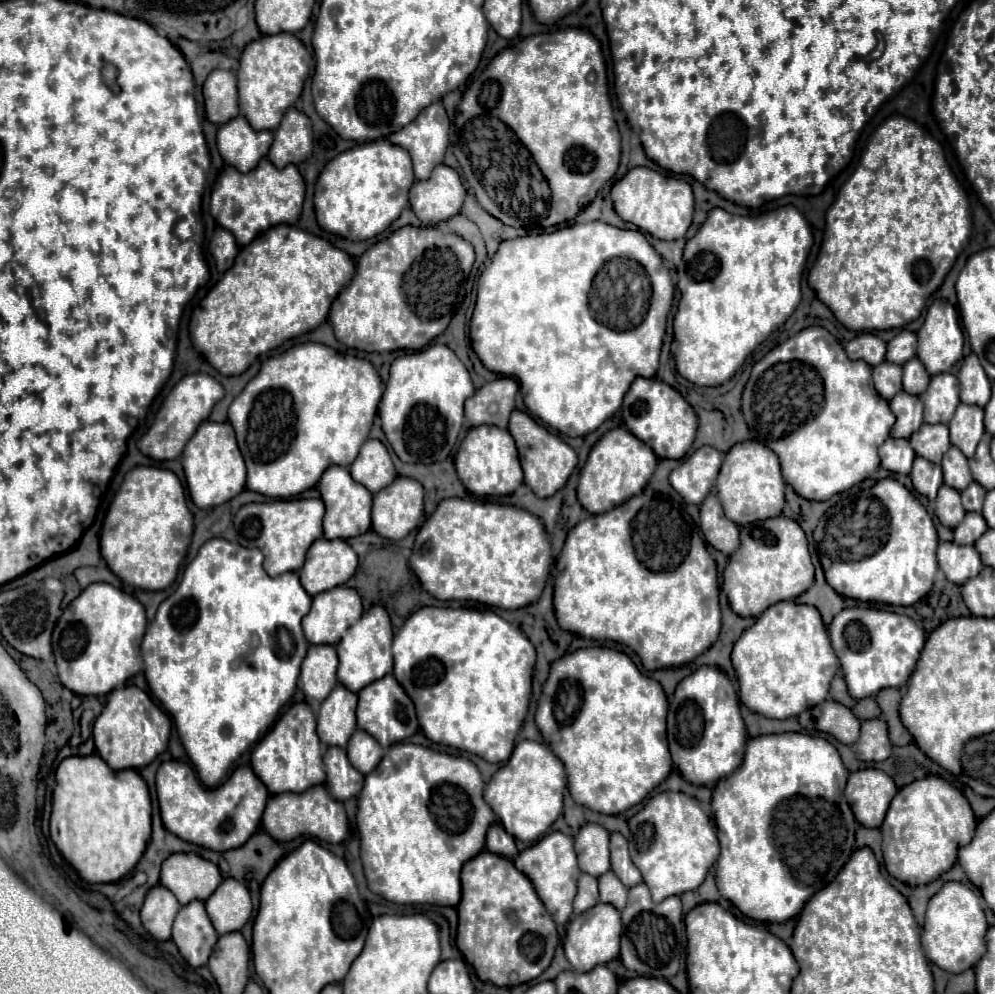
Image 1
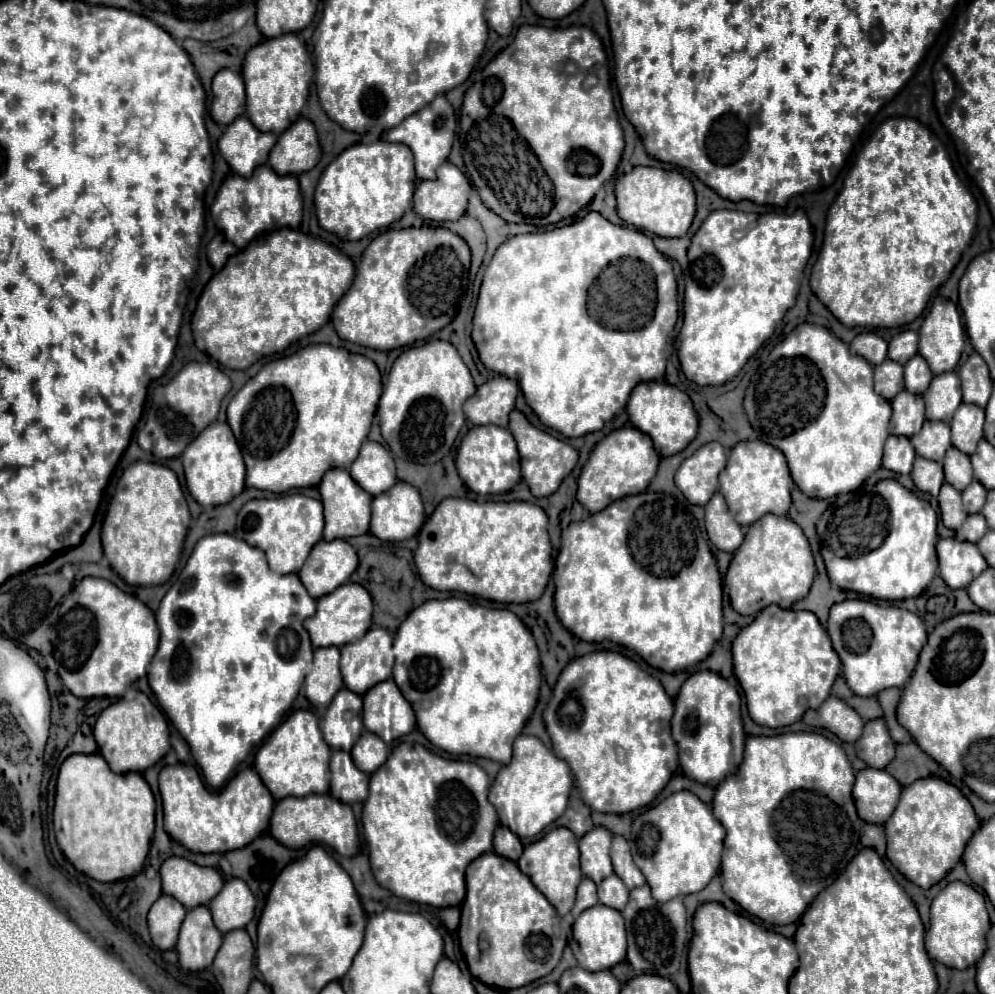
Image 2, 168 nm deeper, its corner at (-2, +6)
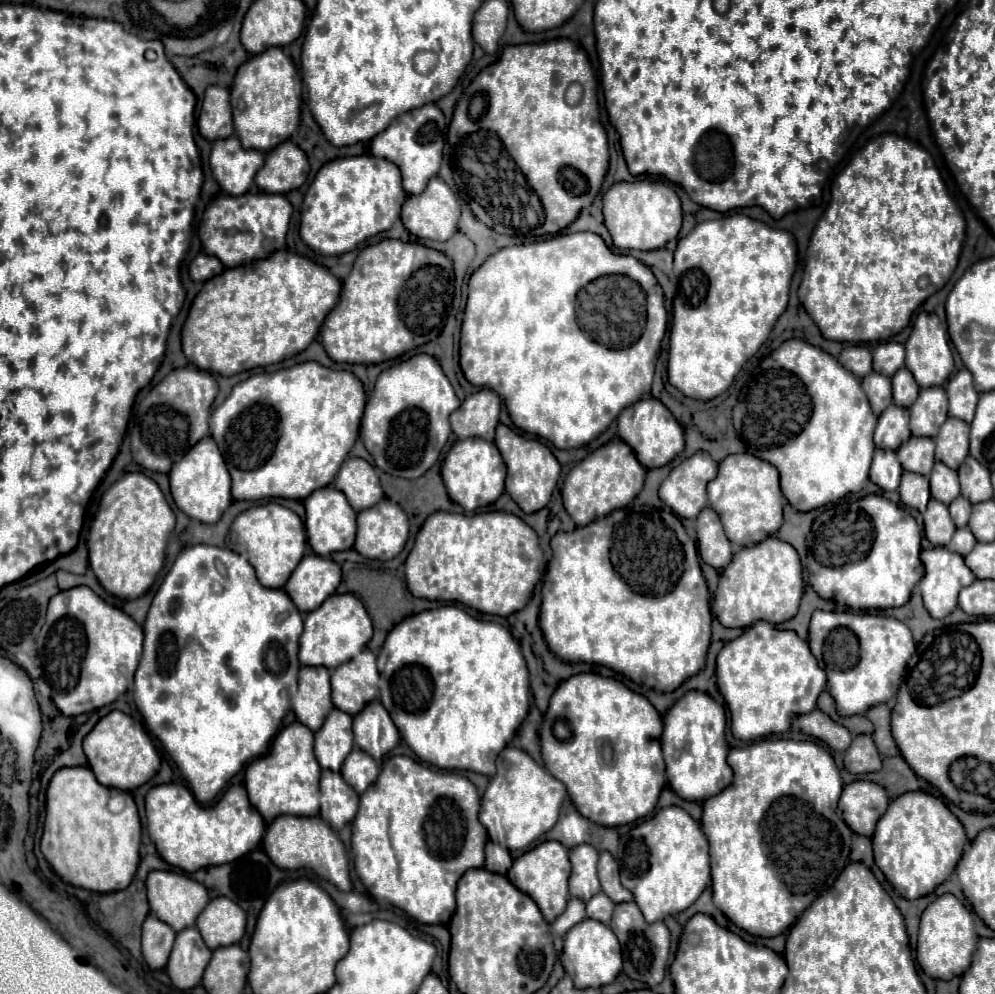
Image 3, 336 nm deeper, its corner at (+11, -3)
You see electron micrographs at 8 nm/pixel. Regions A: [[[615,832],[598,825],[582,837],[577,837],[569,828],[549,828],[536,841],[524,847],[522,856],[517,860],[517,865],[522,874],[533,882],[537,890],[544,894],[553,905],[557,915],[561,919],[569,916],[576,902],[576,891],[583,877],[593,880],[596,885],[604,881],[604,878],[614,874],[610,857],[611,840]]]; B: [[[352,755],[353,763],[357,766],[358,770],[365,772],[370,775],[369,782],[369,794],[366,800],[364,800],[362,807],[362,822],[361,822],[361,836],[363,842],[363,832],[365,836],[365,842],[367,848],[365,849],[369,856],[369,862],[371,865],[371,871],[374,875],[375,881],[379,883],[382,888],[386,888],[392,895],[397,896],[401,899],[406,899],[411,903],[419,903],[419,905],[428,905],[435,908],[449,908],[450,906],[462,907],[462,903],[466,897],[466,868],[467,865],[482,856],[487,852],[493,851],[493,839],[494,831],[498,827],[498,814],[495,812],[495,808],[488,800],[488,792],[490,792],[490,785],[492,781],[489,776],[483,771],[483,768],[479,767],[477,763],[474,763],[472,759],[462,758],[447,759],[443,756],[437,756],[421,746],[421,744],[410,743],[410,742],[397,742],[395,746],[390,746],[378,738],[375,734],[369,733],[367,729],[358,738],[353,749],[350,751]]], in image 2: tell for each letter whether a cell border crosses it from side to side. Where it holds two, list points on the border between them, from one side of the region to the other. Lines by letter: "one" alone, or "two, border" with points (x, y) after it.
A: two, border (578, 838), (579, 867), (583, 876)
B: two, border (391, 747), (384, 763), (369, 774)

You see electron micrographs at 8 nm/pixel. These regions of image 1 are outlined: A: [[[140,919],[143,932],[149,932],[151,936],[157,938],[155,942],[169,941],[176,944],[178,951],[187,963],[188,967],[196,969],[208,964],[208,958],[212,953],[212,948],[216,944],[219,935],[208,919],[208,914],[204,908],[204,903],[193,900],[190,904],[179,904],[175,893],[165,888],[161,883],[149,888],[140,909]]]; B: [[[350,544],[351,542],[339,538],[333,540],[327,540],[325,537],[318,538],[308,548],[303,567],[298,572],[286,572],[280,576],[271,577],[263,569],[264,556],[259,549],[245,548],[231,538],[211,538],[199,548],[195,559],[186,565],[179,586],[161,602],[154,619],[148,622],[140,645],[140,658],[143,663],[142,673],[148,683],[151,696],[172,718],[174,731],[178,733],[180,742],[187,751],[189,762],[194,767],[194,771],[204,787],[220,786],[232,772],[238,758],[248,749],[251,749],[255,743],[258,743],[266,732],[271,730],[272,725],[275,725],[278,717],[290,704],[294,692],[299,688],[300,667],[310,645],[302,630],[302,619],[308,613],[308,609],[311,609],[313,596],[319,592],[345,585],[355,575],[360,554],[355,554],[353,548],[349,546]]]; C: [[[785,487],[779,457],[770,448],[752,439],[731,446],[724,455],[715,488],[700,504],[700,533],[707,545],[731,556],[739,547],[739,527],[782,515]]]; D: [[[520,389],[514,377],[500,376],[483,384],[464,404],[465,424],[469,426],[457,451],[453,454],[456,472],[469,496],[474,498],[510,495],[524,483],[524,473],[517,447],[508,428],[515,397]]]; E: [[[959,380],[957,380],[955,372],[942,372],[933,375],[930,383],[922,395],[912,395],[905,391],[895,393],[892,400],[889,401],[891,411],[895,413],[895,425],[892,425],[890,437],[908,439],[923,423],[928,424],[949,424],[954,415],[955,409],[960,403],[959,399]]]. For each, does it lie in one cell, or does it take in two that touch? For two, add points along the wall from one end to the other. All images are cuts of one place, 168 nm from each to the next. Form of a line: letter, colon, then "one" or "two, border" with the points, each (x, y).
A: two, border (182, 905), (171, 925), (172, 938)
B: two, border (298, 572), (299, 583), (311, 597)
C: two, border (714, 489), (726, 517), (733, 520), (739, 526)
D: two, border (469, 427), (488, 423), (505, 429)
E: two, border (919, 395), (918, 397), (923, 404), (924, 422)

